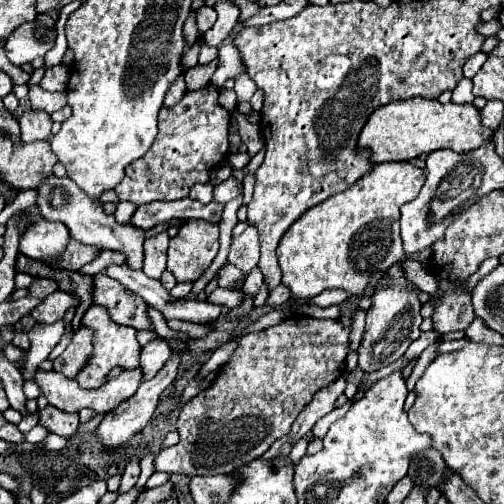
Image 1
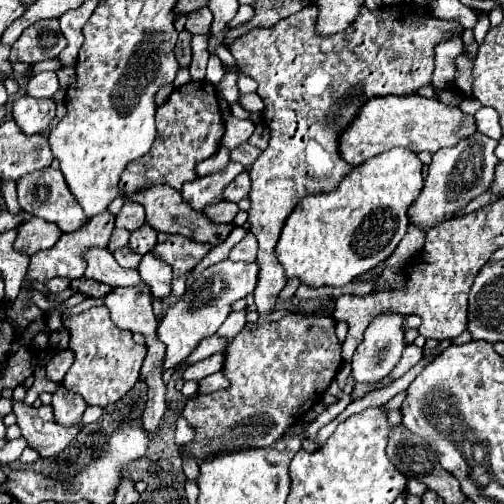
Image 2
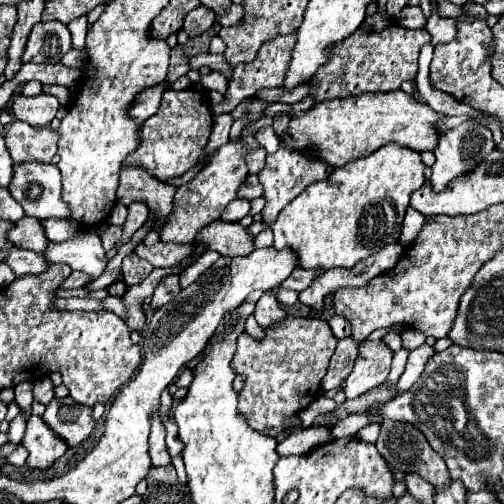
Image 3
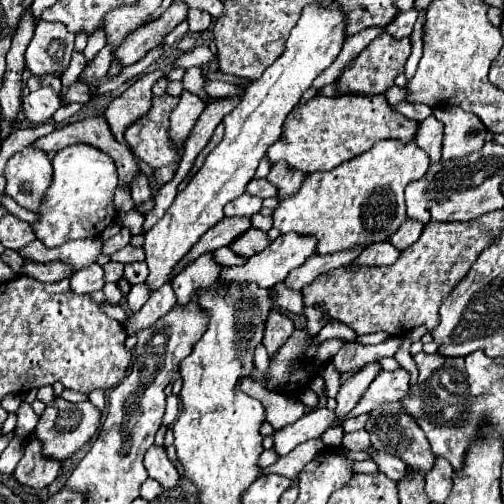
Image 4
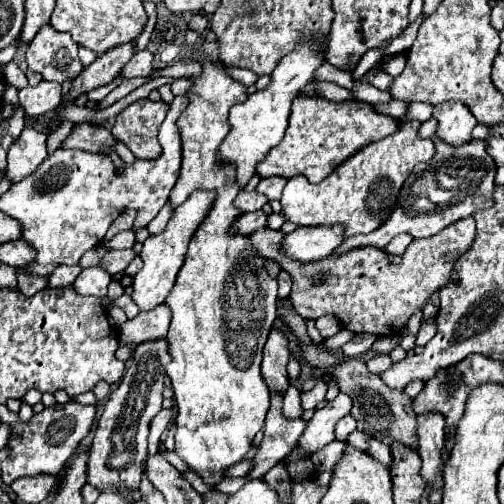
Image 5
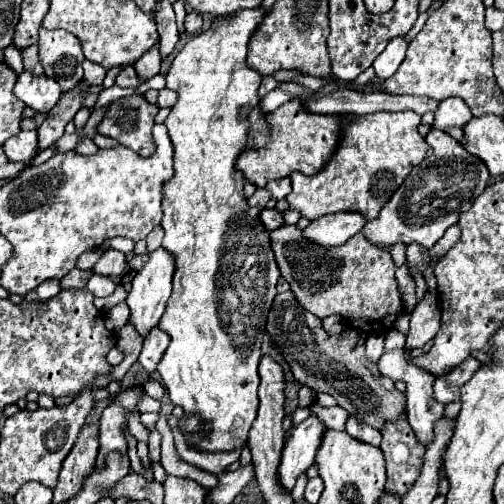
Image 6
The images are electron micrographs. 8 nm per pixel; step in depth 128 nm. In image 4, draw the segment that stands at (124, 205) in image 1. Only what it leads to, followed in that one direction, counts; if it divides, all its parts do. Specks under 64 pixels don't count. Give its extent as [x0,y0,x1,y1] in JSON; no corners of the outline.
[102,174,152,256]

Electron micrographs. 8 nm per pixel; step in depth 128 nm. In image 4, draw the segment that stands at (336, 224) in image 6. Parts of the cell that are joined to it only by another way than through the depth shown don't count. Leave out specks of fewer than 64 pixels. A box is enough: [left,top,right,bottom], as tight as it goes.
[214,234,316,296]

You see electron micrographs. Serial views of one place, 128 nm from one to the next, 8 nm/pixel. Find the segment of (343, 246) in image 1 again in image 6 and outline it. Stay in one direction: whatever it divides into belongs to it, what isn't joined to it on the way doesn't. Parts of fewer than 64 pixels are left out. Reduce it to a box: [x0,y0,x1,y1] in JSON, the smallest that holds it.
[286,112,430,222]

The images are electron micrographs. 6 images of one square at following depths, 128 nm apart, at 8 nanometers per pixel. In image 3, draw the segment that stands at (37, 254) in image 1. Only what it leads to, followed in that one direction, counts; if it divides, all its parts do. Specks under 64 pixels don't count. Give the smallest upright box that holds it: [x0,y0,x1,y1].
[8,216,48,252]

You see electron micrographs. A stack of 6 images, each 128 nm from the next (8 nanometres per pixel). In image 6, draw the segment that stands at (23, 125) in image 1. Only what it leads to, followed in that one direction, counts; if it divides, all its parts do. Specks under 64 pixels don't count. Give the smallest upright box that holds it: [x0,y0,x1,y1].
[14,72,62,112]

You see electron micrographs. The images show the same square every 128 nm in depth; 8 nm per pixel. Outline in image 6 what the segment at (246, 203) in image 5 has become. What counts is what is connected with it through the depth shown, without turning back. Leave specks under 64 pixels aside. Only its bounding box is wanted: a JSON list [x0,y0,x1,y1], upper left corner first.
[248,188,272,208]

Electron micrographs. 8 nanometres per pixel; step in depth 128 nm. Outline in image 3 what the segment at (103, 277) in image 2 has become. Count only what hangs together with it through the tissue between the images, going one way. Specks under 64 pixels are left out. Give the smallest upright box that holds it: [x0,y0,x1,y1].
[44,234,108,278]

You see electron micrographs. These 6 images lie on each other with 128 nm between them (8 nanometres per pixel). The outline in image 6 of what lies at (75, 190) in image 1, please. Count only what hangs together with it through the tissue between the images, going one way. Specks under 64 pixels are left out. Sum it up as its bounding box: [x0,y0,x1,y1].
[4,130,38,162]

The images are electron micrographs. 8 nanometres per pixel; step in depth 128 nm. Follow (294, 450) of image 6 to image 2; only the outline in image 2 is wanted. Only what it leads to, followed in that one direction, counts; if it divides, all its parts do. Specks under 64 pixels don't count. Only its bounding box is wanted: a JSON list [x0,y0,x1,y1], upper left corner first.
[352,312,408,382]

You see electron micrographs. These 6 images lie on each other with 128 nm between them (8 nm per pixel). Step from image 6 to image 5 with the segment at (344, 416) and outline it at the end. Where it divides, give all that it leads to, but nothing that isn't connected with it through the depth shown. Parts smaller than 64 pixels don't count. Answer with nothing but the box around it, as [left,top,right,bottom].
[336,414,356,440]

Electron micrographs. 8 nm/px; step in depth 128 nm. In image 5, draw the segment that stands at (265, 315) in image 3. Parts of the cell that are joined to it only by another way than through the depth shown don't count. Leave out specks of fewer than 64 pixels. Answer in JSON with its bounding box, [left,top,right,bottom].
[262,328,288,392]

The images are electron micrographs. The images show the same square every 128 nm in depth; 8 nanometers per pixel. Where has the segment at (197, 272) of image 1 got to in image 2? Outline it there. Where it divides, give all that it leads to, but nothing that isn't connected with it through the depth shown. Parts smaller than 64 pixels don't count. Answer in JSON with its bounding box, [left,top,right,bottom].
[154,234,212,278]

